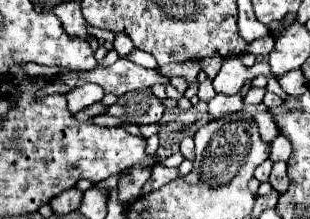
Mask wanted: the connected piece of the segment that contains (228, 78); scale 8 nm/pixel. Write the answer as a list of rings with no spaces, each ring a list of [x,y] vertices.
[[[229,57],[229,59],[225,59],[225,63],[223,63],[221,71],[217,73],[217,77],[213,79],[213,87],[215,87],[217,93],[235,95],[237,91],[241,91],[243,83],[247,79],[255,79],[261,73],[268,79],[267,90],[270,92],[274,91],[273,93],[278,95],[282,100],[286,100],[288,95],[281,89],[277,78],[272,75],[267,61],[257,61],[253,67],[247,69],[247,67],[241,65],[239,57]]]

